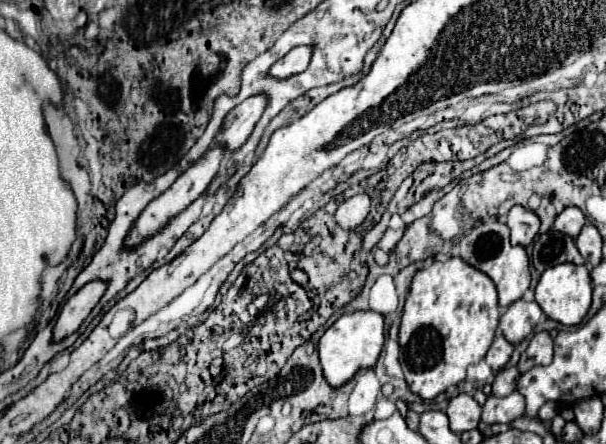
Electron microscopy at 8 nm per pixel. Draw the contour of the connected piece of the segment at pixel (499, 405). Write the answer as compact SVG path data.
M513 391L507 397L495 397L489 395L487 403L483 405L483 415L481 421L485 425L495 425L495 423L513 423L515 419L519 419L525 411L525 399L523 395L519 395L517 391Z

